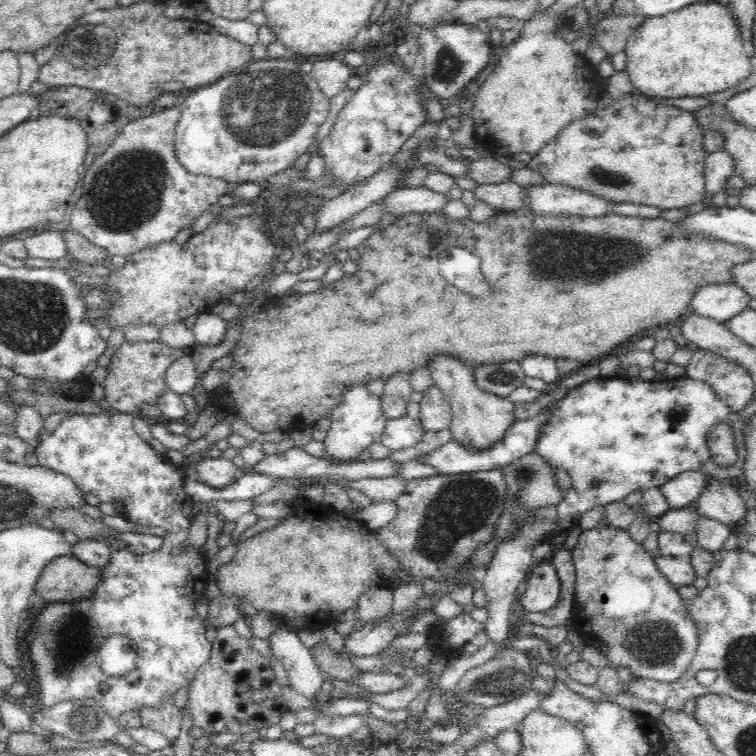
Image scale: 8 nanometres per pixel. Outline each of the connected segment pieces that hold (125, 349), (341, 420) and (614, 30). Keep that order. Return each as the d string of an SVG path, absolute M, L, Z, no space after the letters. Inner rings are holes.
M159 339L134 343L124 341L112 357L111 371L108 372L106 382L102 384L97 394L105 395L109 406L120 413L140 415L139 408L142 404L156 404L158 396L166 392L166 383L164 383L166 366L181 356L180 349L163 344Z
M368 383L348 384L342 392L342 402L332 408L330 420L332 425L328 430L323 443L325 444L324 457L330 461L356 460L358 454L368 448L370 444L380 443L381 436L386 428L388 417L384 414L381 398L368 390Z
M620 15L600 19L595 30L595 42L603 48L606 56L624 50L627 38L644 22L640 15Z

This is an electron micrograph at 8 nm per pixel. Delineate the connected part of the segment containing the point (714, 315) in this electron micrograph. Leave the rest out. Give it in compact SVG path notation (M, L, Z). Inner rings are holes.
M732 282L715 283L698 288L690 298L690 308L700 316L722 323L749 308L750 299L750 295Z

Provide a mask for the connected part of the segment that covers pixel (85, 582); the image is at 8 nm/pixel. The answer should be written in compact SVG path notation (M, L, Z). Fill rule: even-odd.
M62 555L44 567L33 594L44 601L70 603L90 596L98 582L100 568L84 564L74 555Z

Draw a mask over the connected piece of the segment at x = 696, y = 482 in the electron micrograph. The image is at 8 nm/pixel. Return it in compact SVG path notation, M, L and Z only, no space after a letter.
M684 471L676 474L672 480L658 486L666 497L668 508L678 509L693 506L700 492L708 484L708 477L700 471Z

